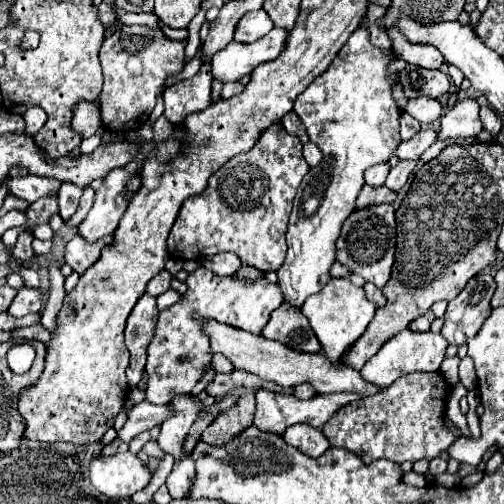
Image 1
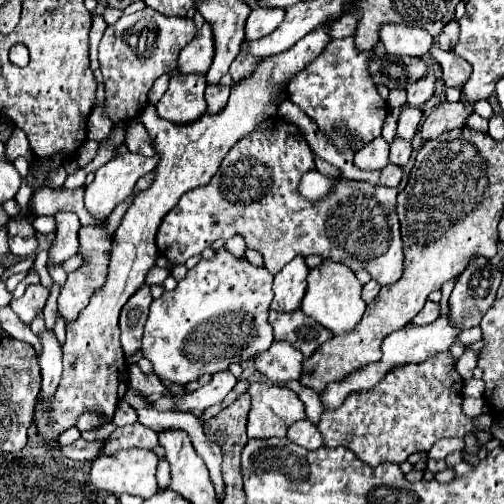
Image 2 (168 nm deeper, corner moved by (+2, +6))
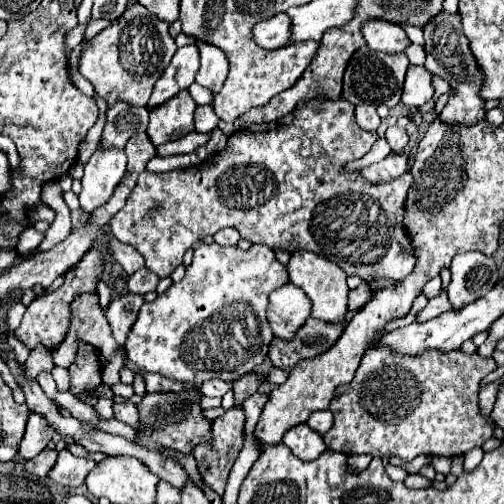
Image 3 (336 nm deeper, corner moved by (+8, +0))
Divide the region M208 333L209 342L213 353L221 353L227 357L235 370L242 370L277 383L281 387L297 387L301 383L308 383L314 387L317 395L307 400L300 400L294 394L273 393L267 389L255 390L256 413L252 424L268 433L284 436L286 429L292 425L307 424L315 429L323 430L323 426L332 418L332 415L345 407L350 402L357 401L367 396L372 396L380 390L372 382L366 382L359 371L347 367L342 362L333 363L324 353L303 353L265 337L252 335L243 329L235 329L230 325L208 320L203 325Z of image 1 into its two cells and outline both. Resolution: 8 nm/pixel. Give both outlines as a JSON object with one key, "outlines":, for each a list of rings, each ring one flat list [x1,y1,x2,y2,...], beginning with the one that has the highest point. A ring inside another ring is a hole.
{"outlines":[[[208,320,203,325,208,333,209,342,213,353,221,353,227,357,235,370,242,370,265,379,268,382,277,383,281,387,297,387,301,383,308,383,314,387,317,394,355,392,363,398,372,396,380,390,372,382,366,382,359,371,353,367,347,367,342,362,333,363,324,353,303,353,265,337,252,335,243,329,235,329,230,325]],[[257,389,255,392,256,413,252,418,252,424,268,433,284,436,286,429,292,425,307,424,315,429,323,430,323,426,332,418,332,415,339,411,341,407,345,407,350,402,362,399,355,392,337,392,327,394,317,394,315,397,307,400,300,400,294,397,294,394,273,393,267,389]]]}

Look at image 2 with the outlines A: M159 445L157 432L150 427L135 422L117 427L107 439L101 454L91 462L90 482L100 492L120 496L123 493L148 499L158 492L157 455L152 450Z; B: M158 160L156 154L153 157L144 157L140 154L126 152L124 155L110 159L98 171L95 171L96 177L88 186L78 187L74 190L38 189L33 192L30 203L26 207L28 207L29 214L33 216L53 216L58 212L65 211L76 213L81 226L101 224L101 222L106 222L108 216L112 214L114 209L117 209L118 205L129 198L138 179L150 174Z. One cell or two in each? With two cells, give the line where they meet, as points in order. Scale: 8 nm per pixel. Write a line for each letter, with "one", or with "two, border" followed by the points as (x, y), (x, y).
A: two, border (151, 450), (132, 446), (118, 449), (111, 453), (101, 454)
B: two, border (85, 186), (83, 203), (86, 211), (95, 220), (101, 221)

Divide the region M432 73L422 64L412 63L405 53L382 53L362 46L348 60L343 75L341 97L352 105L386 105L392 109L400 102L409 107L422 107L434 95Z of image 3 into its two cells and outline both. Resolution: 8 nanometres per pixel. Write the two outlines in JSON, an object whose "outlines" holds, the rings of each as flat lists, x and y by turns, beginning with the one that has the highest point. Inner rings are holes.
{"outlines":[[[362,46,346,64,341,97,355,106,365,104,377,108,379,105,386,105,392,109,401,102,406,70,411,63,404,52,388,54]],[[411,63,406,70,401,102,409,107,422,107,434,95,432,73,422,64]]]}

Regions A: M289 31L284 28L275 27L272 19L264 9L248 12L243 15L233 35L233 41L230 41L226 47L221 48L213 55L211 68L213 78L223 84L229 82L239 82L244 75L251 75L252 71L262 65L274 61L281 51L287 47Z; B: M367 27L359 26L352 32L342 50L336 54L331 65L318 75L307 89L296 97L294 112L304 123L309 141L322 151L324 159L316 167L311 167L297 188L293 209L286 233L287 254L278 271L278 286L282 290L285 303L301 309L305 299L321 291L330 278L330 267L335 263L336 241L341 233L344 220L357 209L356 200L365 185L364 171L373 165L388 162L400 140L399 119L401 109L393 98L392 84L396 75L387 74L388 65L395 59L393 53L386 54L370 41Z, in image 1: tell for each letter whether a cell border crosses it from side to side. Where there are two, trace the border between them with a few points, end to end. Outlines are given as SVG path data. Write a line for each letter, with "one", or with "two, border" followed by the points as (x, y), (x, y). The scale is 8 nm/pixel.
A: two, border (274, 25), (262, 38), (258, 38), (253, 42), (244, 43), (233, 40)
B: one

